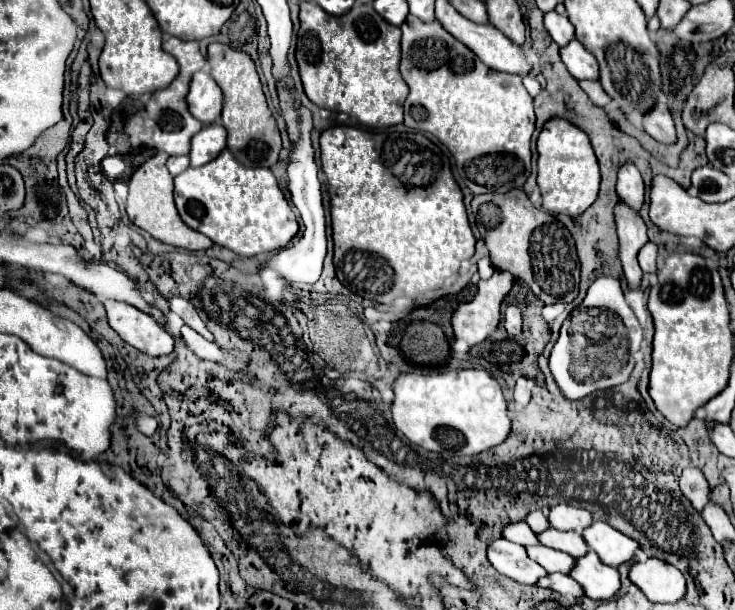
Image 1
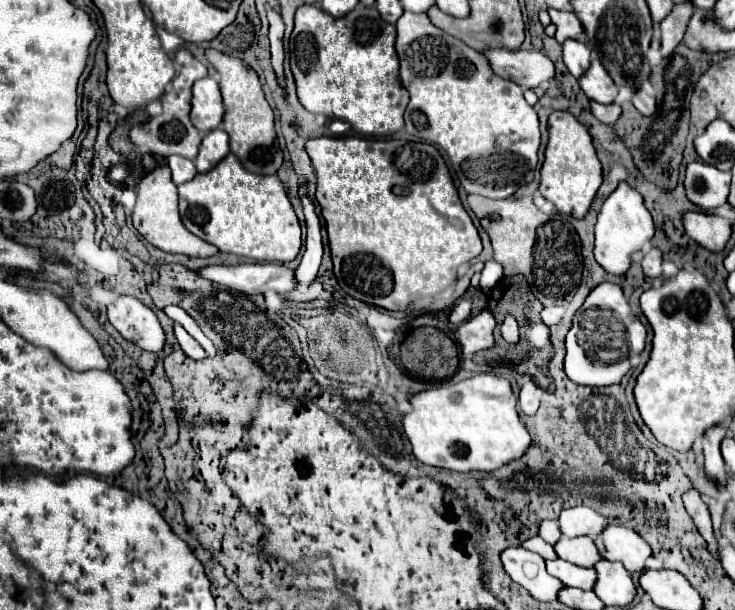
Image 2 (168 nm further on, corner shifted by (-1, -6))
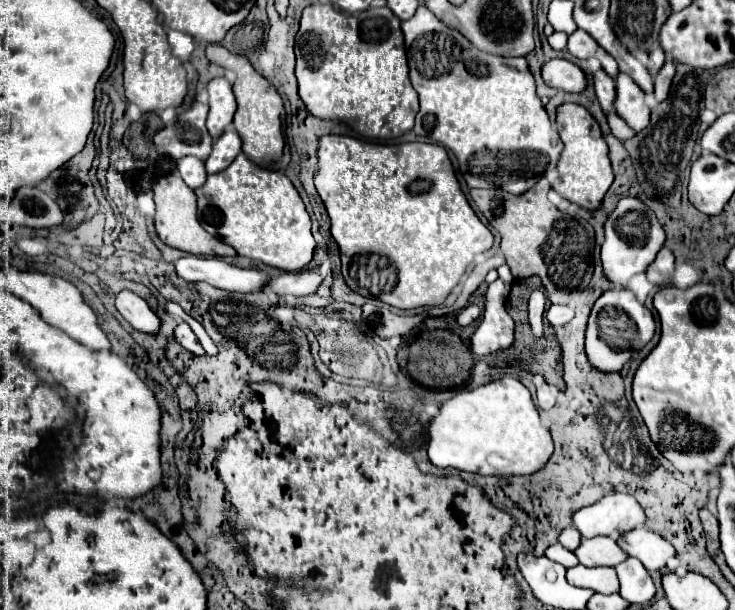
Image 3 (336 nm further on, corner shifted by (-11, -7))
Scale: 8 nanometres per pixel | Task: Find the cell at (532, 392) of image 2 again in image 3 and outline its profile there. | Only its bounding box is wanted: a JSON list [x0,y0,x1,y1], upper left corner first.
[536,378,556,410]

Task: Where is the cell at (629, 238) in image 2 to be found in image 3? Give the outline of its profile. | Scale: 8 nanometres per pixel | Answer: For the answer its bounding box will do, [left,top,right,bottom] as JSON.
[602,198,664,288]

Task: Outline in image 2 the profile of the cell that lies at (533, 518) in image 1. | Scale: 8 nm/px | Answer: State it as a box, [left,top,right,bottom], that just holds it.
[538,521,560,545]

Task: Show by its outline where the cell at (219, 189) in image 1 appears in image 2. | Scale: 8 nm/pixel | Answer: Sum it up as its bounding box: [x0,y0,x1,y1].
[178,153,300,263]

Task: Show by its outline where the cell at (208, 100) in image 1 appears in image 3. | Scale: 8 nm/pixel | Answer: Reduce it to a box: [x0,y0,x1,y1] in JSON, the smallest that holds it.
[208,78,236,140]

